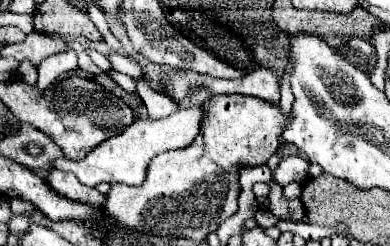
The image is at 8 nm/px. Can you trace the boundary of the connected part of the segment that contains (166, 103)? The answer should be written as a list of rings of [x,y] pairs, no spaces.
[[[145,78],[135,80],[135,84],[137,84],[137,94],[141,96],[141,100],[145,102],[145,106],[149,110],[149,118],[167,118],[179,110],[179,106],[169,96],[151,90],[151,86],[147,84]]]

